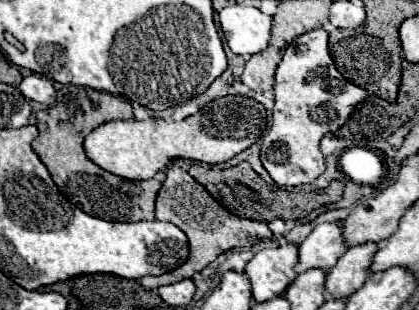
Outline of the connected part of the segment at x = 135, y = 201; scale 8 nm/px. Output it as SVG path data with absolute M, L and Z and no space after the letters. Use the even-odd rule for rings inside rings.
M64 85L58 91L56 105L36 113L36 127L40 135L32 141L32 149L38 157L42 157L60 193L70 203L80 207L84 213L106 219L106 221L152 221L154 199L162 183L156 179L128 181L128 179L116 177L100 169L92 161L88 161L82 149L82 141L92 129L114 119L132 119L130 101L114 97L104 91L94 93L90 89Z

